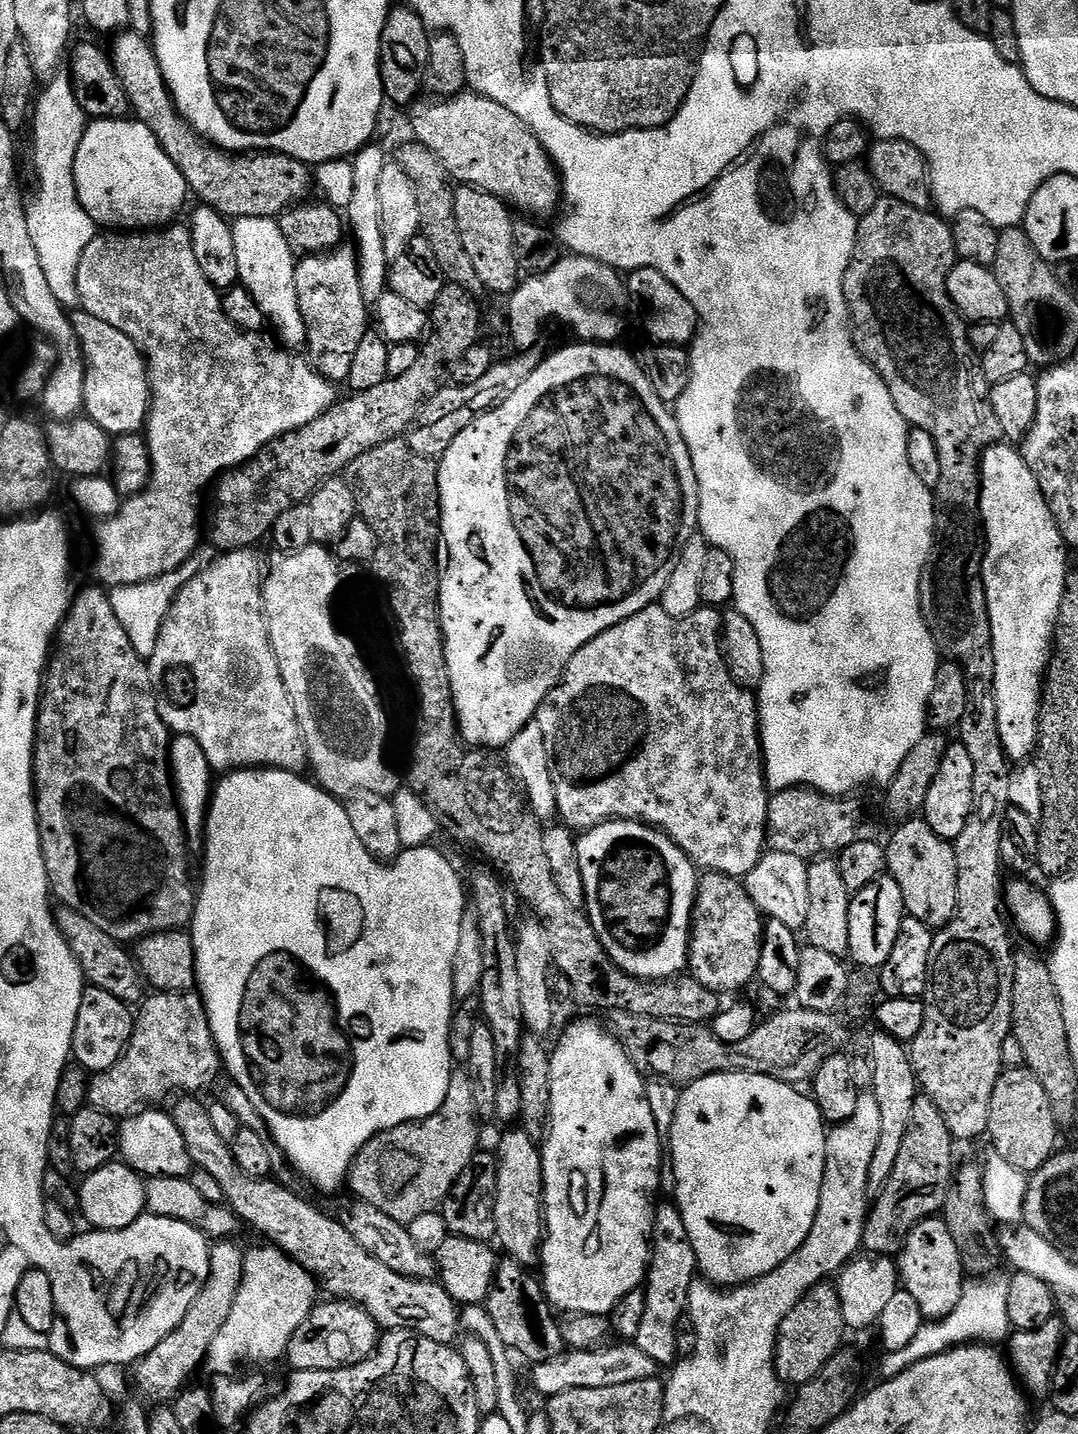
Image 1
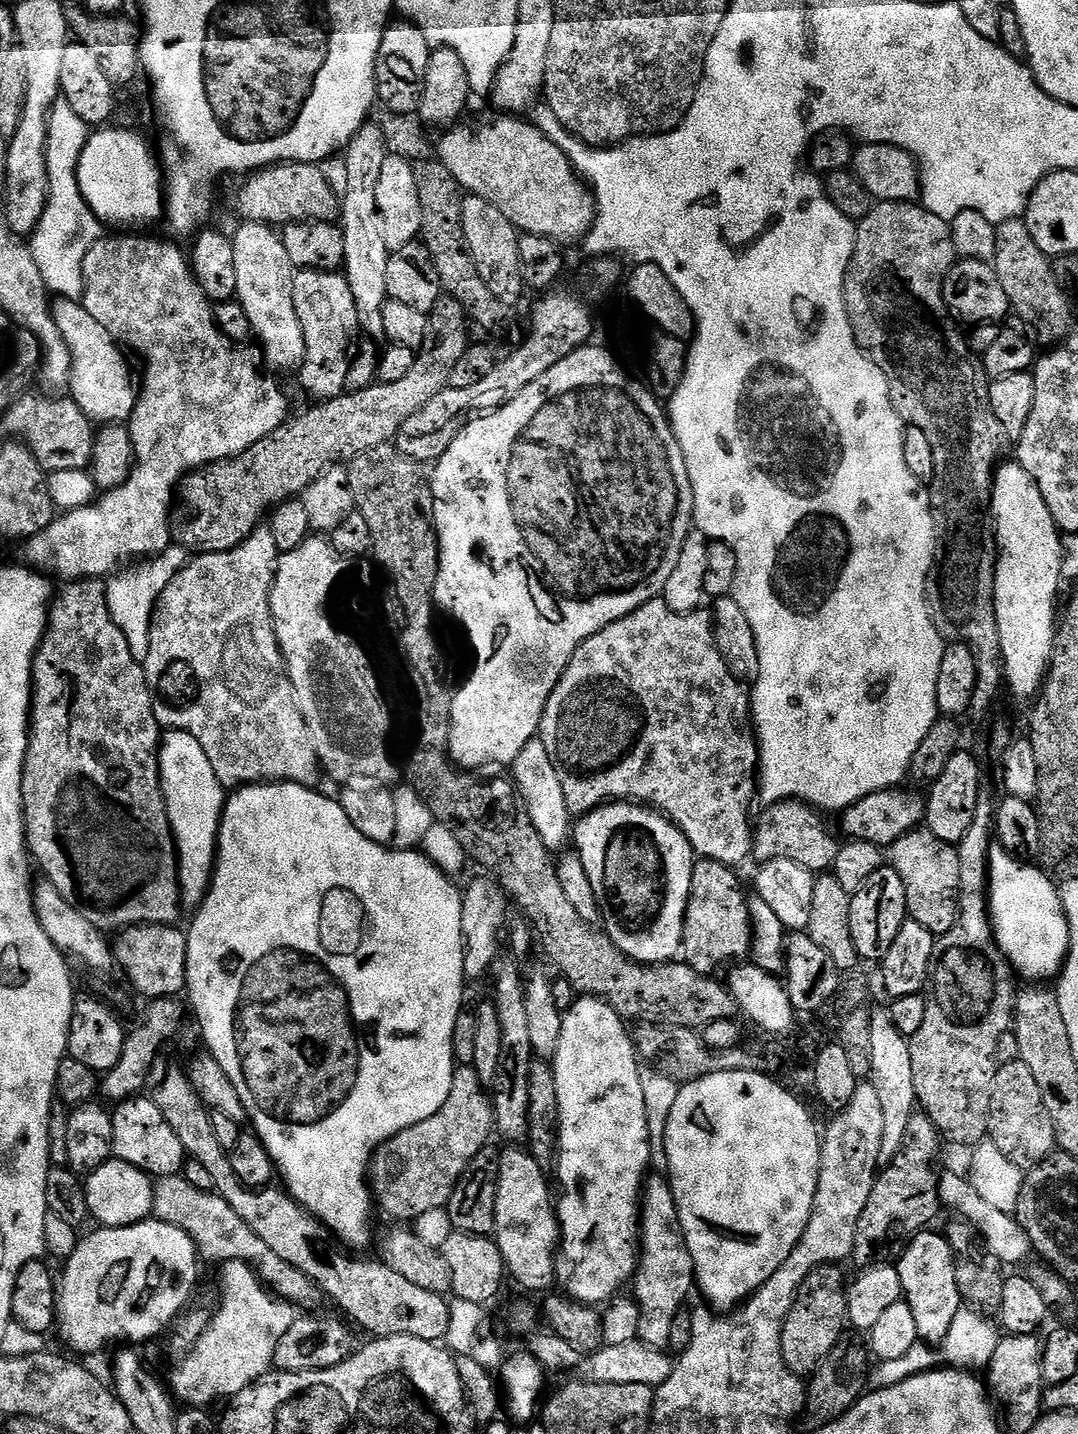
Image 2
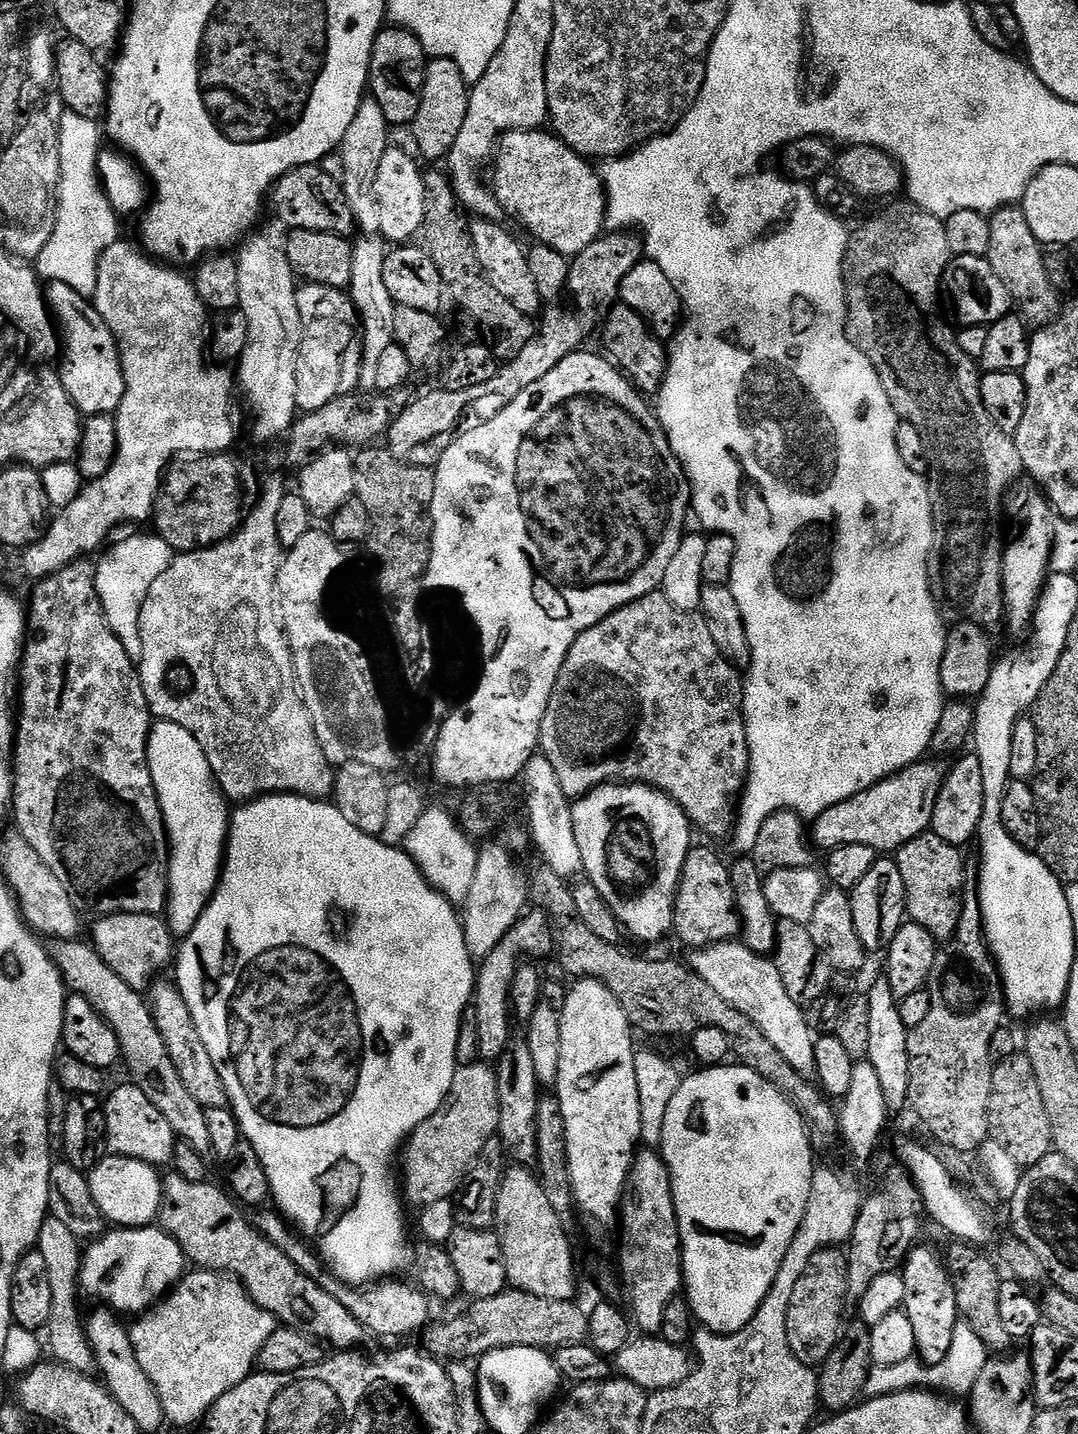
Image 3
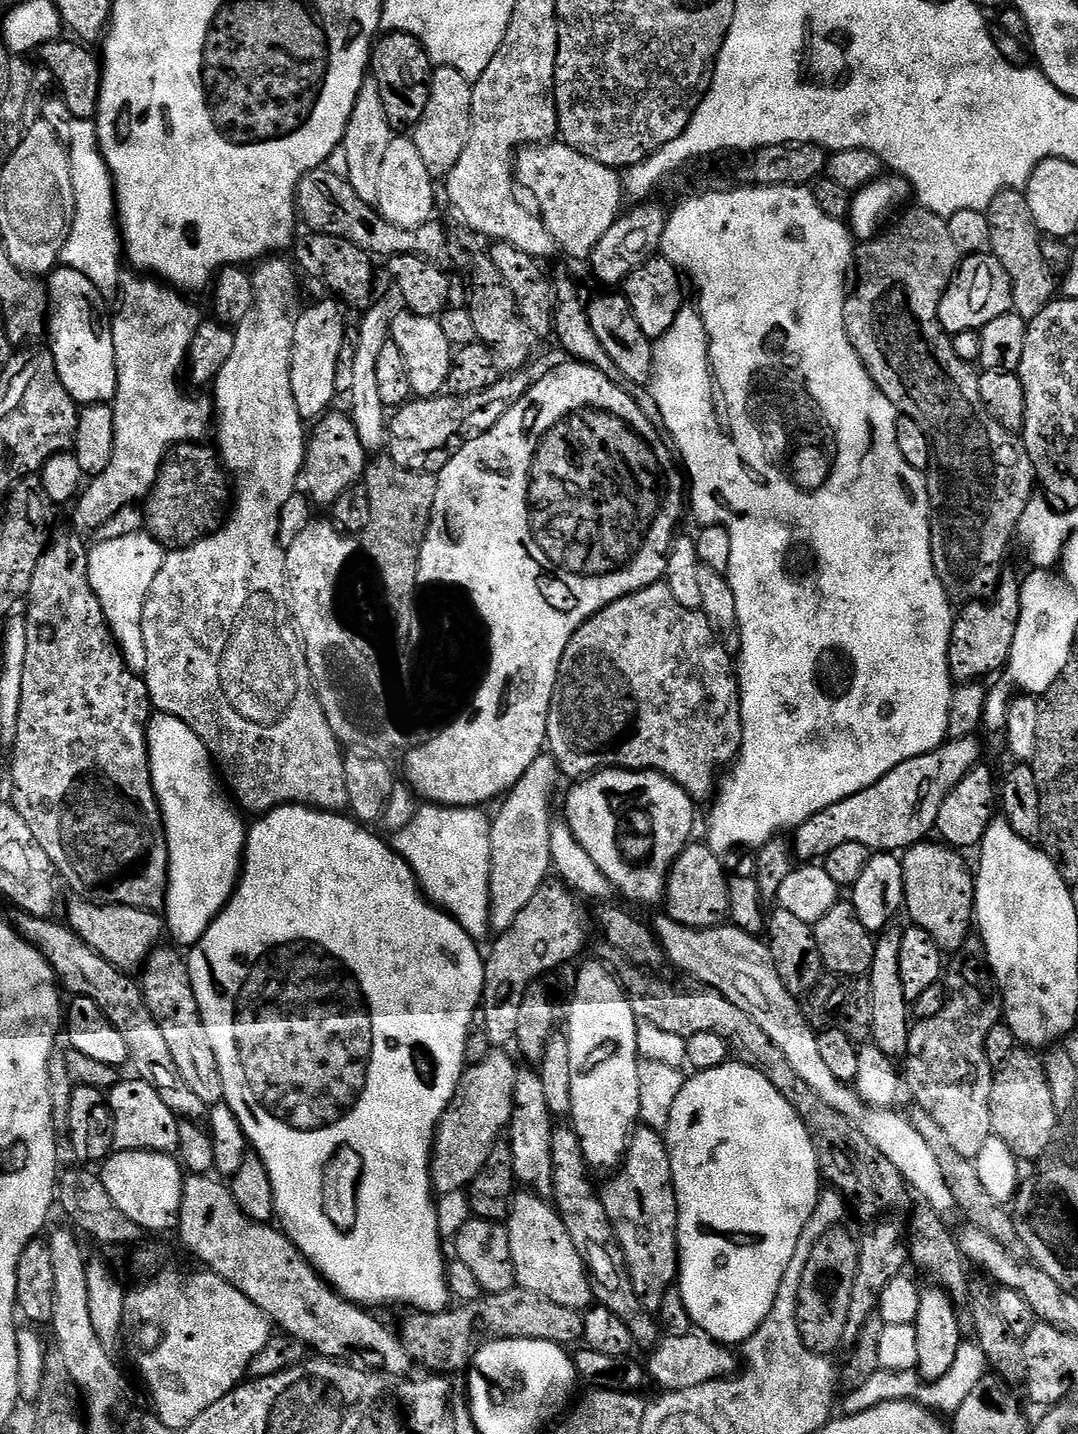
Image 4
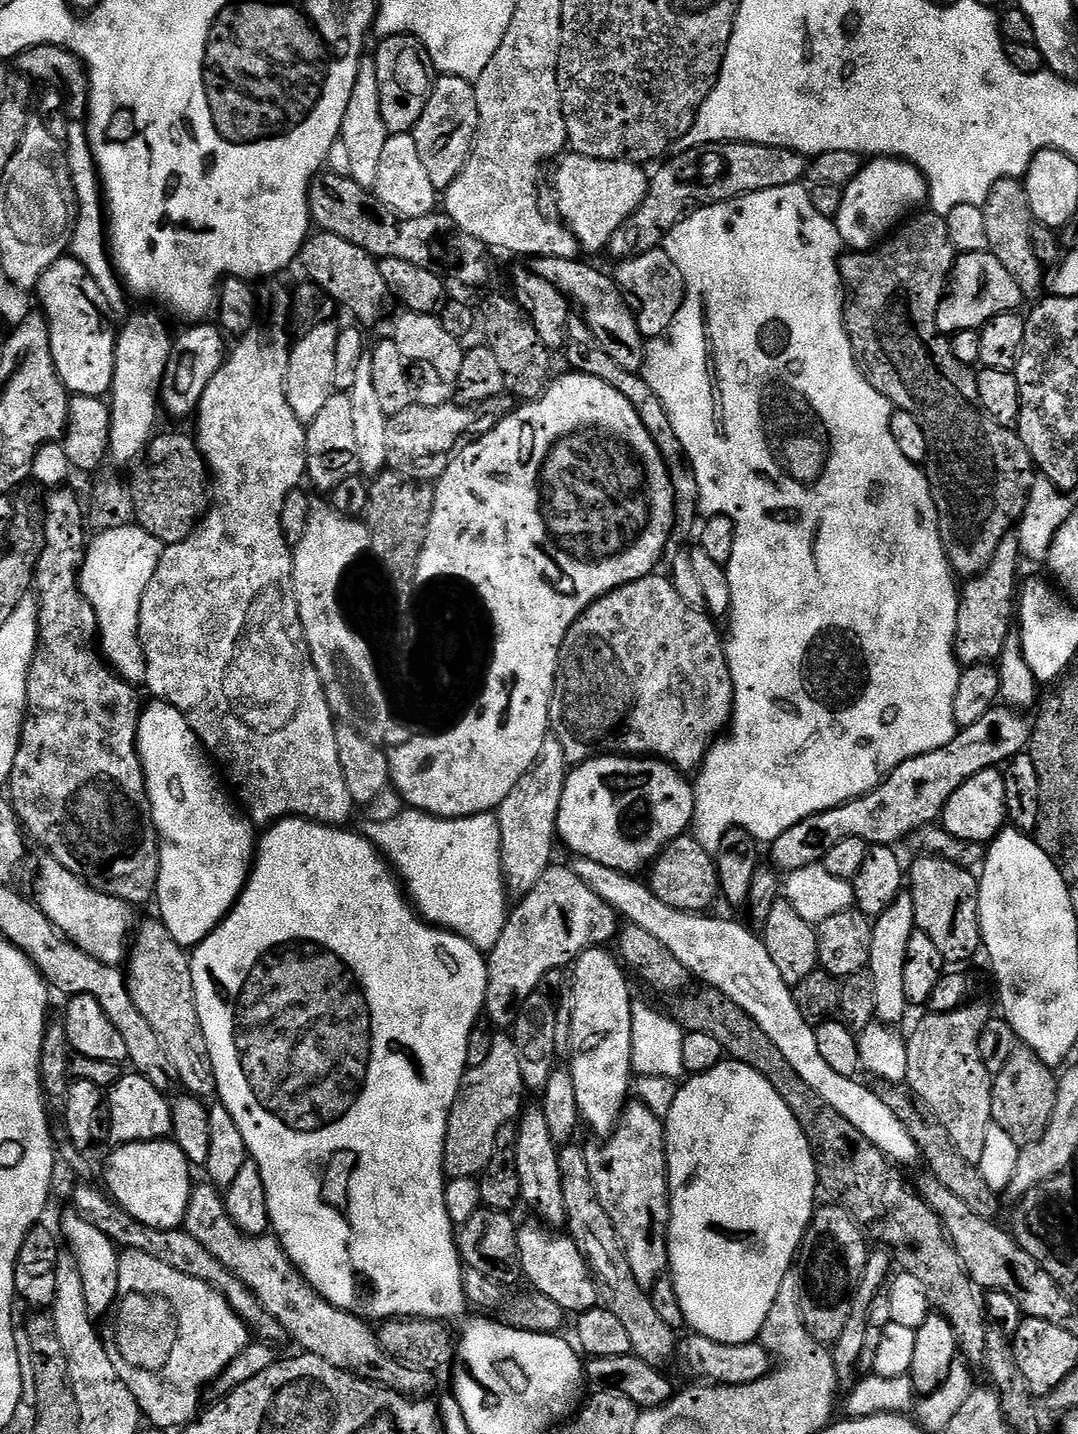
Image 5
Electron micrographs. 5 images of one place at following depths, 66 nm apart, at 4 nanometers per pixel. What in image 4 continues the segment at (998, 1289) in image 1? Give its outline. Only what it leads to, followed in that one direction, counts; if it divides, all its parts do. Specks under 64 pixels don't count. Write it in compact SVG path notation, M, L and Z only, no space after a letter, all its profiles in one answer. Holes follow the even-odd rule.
M961 1342L958 1346L958 1358L954 1358L954 1366L942 1374L937 1380L921 1380L919 1372L915 1370L902 1370L901 1372L875 1372L866 1383L851 1389L844 1400L843 1415L853 1416L859 1412L870 1410L879 1404L894 1402L895 1400L912 1400L923 1408L931 1408L937 1414L955 1414L958 1406L966 1402L966 1398L974 1391L974 1386L982 1382L982 1378L989 1371L986 1354L976 1342Z

